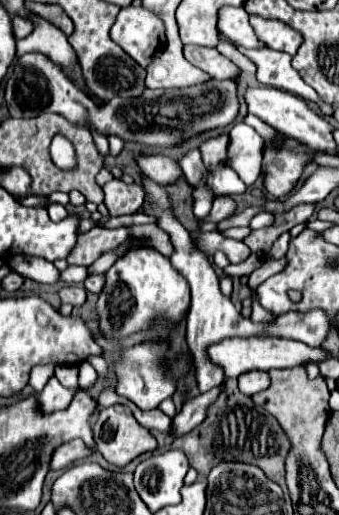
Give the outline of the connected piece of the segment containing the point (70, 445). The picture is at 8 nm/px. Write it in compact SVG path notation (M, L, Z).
M81 438L71 440L71 442L67 442L67 444L63 444L55 450L55 454L51 458L51 470L65 468L71 462L83 460L83 458L89 458L89 456L93 456L93 448L89 448Z

